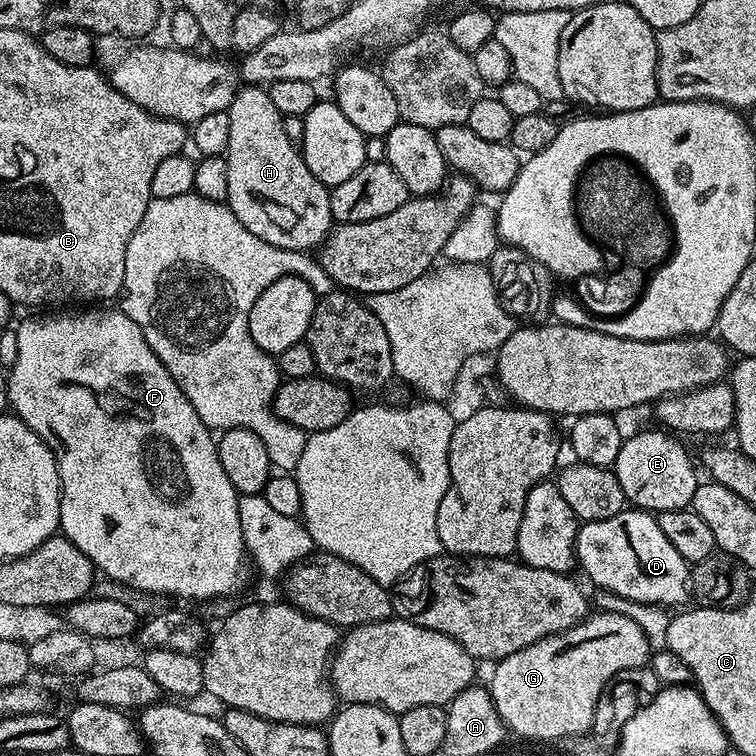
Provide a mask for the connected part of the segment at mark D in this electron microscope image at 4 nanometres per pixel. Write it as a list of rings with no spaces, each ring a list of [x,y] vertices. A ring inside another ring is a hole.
[[[635,506],[614,514],[614,518],[590,520],[581,523],[576,535],[576,563],[579,571],[584,571],[597,585],[597,589],[613,592],[624,598],[630,598],[643,604],[658,604],[669,610],[684,606],[690,600],[690,565],[687,560],[674,550],[674,545],[666,534],[662,534],[662,526],[658,526],[656,516]]]

